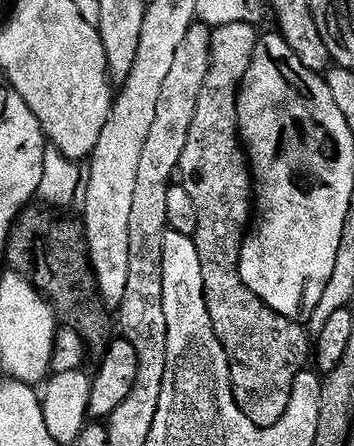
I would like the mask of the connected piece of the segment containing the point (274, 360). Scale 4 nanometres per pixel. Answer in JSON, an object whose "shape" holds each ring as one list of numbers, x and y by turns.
{"shape":[[242,22,232,23,228,26,220,26,211,31,208,74,204,78,204,86,200,90,200,102,196,102,196,114,192,117,192,126,188,129,188,142,184,142,184,154,180,154,177,175,180,177,180,185,191,199,191,206,193,208,192,222,198,227,195,232,192,232,192,239,196,246,196,254,200,254,200,269,203,275,203,294,206,299,208,316,211,318,212,330,215,331,216,338,219,339,221,346,227,352,227,358,231,362,231,388,234,401,238,409,244,414,244,418,248,418,248,422,252,422,257,428,271,428,272,426,276,426,276,422,280,422,280,418,284,418,284,410,288,410,292,386,296,382,298,375,307,367,308,357,312,352,312,340,311,337,306,337,306,332,302,329,305,327,299,321,289,320,280,314,276,314,263,300,256,298,256,294,252,294,252,290,248,290,244,286,244,282,240,278,240,270,238,269,240,266,242,242,245,240,246,233,252,224,252,173,248,163,248,157,244,151,244,145,238,135,238,91,242,88,244,78,248,74,248,66,252,66,252,54,256,50,260,39,260,32,258,31,259,29,255,25,244,24]]}

